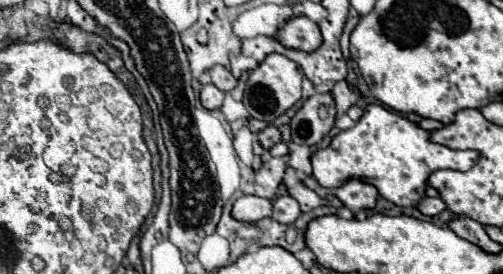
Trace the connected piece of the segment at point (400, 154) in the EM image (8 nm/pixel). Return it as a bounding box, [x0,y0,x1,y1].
[311,105,479,207]

